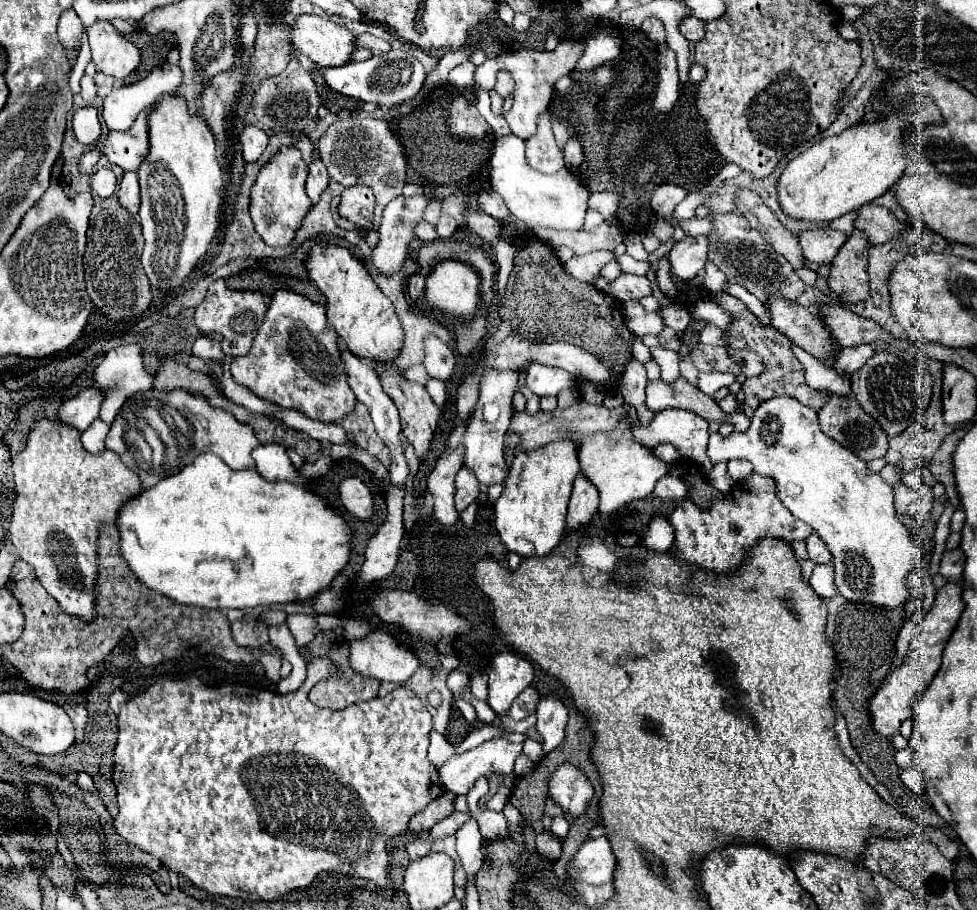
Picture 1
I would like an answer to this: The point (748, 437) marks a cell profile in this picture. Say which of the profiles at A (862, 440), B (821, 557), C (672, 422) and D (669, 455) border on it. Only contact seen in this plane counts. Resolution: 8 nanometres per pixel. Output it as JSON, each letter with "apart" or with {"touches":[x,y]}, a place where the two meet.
{"A":{"touches":[838,441]},"B":{"touches":[825,544]},"C":{"touches":[707,451]},"D":"apart"}

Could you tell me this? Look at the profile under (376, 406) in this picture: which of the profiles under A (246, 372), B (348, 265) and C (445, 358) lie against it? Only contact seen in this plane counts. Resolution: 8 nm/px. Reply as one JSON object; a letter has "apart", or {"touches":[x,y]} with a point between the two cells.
{"A":{"touches":[345,375]},"B":{"touches":[355,354]},"C":"apart"}

